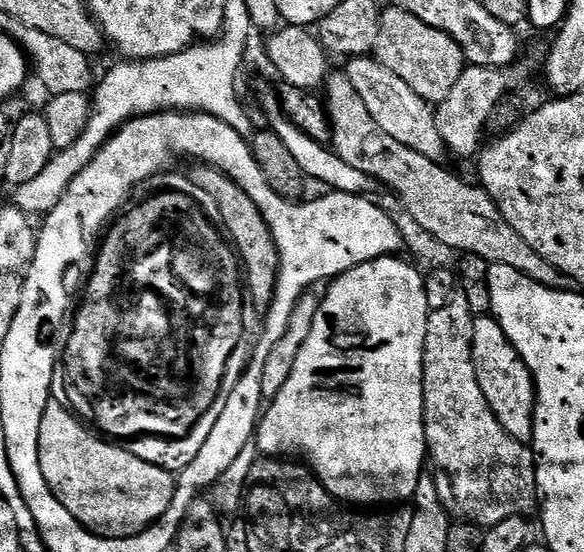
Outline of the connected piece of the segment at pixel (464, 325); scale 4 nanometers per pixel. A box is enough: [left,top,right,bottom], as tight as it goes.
[424,293,537,529]

